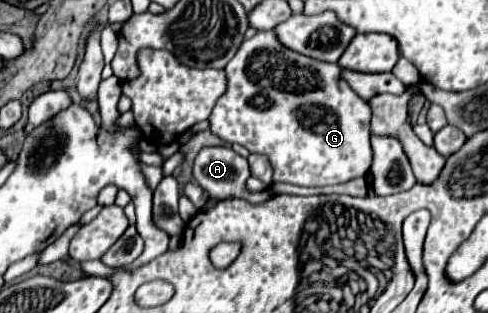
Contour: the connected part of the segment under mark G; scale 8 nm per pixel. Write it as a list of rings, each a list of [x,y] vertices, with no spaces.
[[[269,30],[269,32],[257,32],[251,40],[245,40],[241,44],[241,48],[237,50],[237,54],[231,58],[231,62],[225,66],[225,72],[227,72],[227,92],[219,98],[219,102],[215,104],[215,108],[211,112],[211,118],[209,118],[211,130],[213,130],[213,134],[217,134],[219,138],[223,138],[229,144],[237,142],[237,144],[245,146],[249,152],[269,156],[269,160],[273,164],[273,170],[275,170],[273,172],[273,182],[289,182],[289,184],[297,184],[297,186],[329,186],[329,184],[347,182],[347,180],[357,178],[357,176],[365,176],[365,172],[369,172],[369,168],[371,168],[371,144],[369,144],[369,138],[371,138],[371,130],[369,130],[371,108],[365,100],[361,100],[349,88],[347,82],[343,82],[339,78],[339,74],[341,74],[339,64],[319,62],[319,60],[307,58],[307,56],[301,56],[293,50],[287,50],[281,44],[277,44],[275,34]]]

